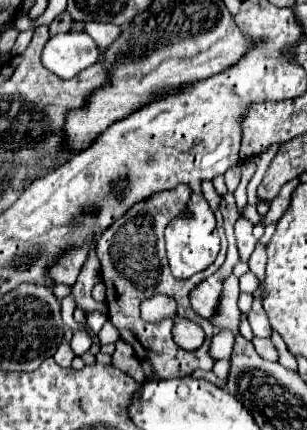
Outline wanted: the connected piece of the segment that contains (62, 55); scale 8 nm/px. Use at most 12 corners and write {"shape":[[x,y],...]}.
{"shape":[[85,32],[49,38],[43,66],[61,78],[93,66],[99,46]]}

